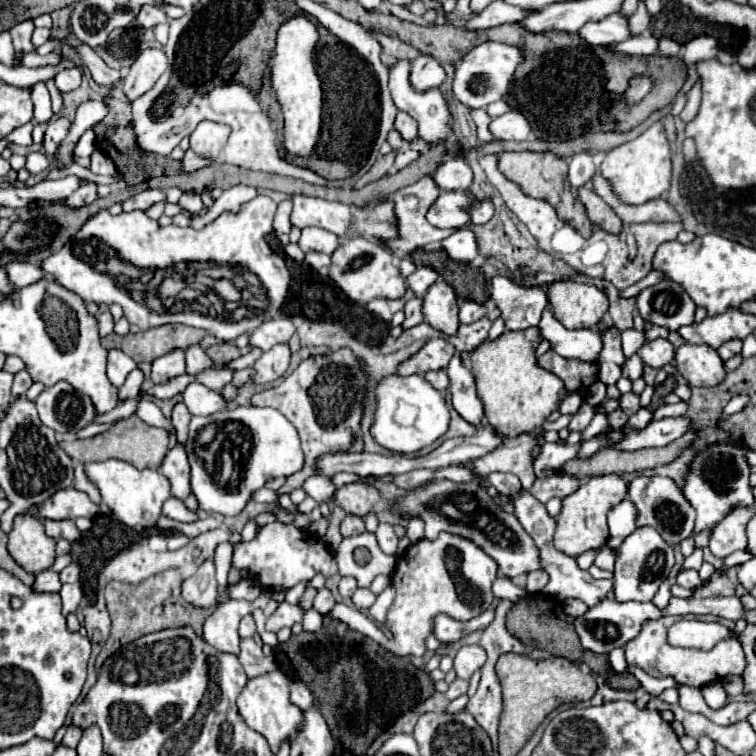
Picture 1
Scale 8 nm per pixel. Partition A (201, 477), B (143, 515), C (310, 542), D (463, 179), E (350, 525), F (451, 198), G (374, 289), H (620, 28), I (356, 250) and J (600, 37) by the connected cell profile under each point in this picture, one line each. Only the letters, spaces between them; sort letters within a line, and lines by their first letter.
A
B
C
D
E
F
G I
H J

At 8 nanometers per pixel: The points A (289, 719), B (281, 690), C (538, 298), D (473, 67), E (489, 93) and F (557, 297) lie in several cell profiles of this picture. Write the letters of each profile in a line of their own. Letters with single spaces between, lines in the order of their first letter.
A B
C
D E
F

